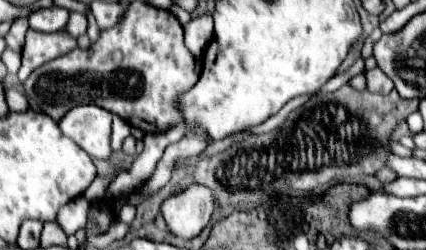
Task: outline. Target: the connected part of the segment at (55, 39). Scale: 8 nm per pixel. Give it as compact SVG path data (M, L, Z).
M29 28L23 46L23 64L19 68L19 80L25 82L35 68L73 48L77 48L77 40L73 36L57 36Z

